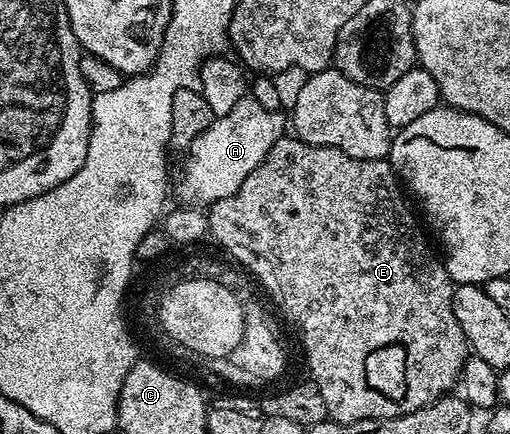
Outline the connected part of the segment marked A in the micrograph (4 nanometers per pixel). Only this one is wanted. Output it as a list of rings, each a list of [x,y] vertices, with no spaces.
[[[249,95],[243,97],[241,103],[236,103],[233,111],[229,111],[229,115],[221,115],[209,127],[205,127],[205,131],[201,131],[201,135],[197,135],[197,139],[193,139],[191,146],[182,154],[183,174],[179,177],[178,200],[192,207],[209,207],[213,202],[233,195],[233,191],[237,191],[237,187],[241,187],[241,183],[245,183],[245,179],[249,179],[249,175],[261,167],[273,143],[285,136],[288,125],[288,118],[280,110],[261,107],[261,103]]]

